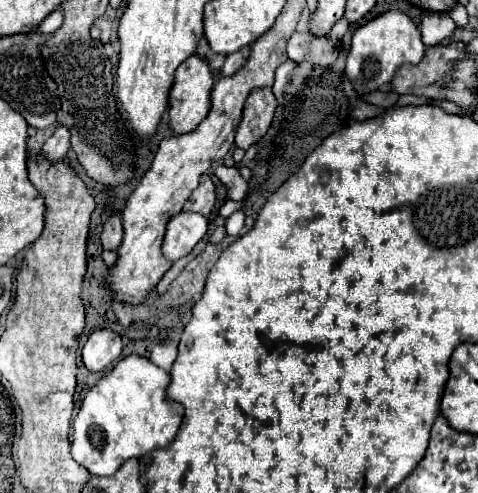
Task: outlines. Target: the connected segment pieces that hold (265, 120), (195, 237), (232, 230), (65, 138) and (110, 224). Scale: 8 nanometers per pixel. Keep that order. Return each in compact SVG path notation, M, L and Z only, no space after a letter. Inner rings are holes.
M270 87L254 89L244 105L244 115L236 131L236 145L248 149L252 143L262 139L272 123L276 111L276 97Z
M182 211L178 217L172 217L166 227L166 237L162 245L162 253L168 261L178 261L192 253L192 249L200 243L200 239L208 233L208 221L200 217L200 213Z
M236 211L232 217L226 219L226 231L228 231L228 235L238 235L242 227L244 227L244 213L242 211Z
M58 127L54 131L54 135L42 145L40 153L50 161L50 163L58 163L66 157L66 151L70 147L70 133L66 127Z
M112 215L102 231L102 247L110 249L110 251L118 251L120 243L124 237L124 227L122 227L122 219L120 215Z

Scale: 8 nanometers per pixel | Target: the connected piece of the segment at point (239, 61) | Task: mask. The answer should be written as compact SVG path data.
M240 49L240 53L228 55L224 67L220 69L220 77L232 77L238 69L242 69L246 59L248 59L248 53L250 53L250 49Z

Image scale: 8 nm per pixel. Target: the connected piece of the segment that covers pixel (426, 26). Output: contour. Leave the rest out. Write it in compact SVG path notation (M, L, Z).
M422 11L420 31L422 31L422 41L426 47L448 41L454 35L454 29L456 29L456 23L450 19L448 13Z

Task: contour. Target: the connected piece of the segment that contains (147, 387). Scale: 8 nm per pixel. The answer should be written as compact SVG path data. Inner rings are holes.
M128 355L116 363L112 371L108 371L82 399L82 407L74 419L74 441L72 441L72 457L84 465L90 475L112 475L118 467L132 457L142 457L154 449L168 447L180 425L180 407L172 407L166 401L166 387L170 383L170 375L154 365L150 359L140 355Z

